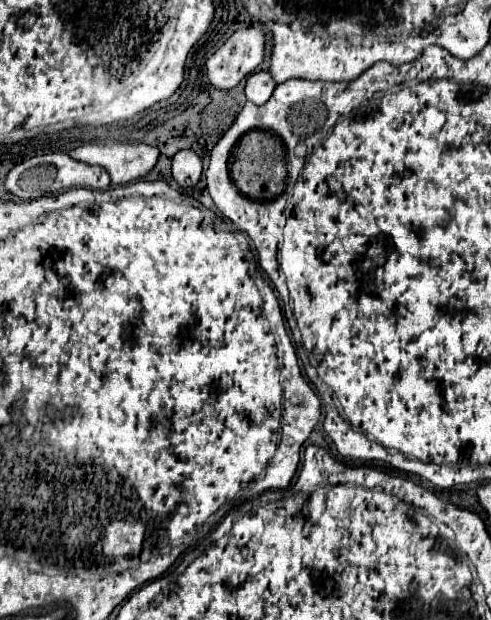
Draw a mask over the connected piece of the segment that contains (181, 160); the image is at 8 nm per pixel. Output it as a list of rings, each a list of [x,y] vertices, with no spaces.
[[[187,149],[187,151],[179,151],[173,157],[173,179],[181,185],[181,187],[193,187],[197,185],[199,177],[201,177],[201,159],[195,151]]]

